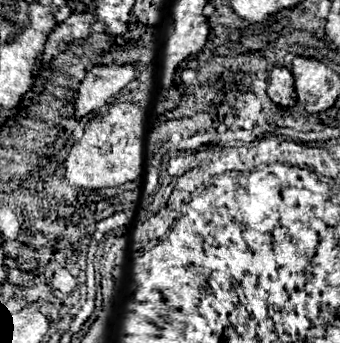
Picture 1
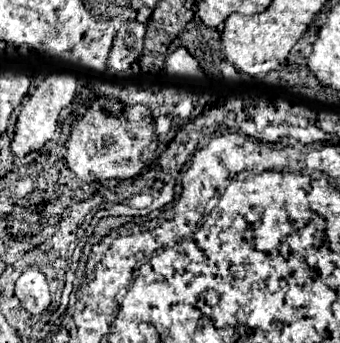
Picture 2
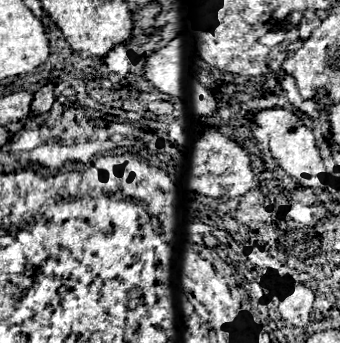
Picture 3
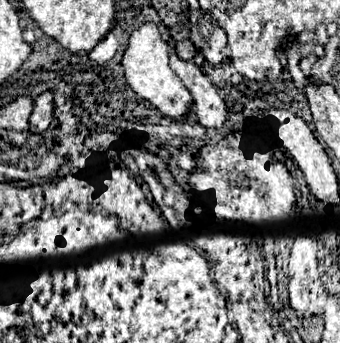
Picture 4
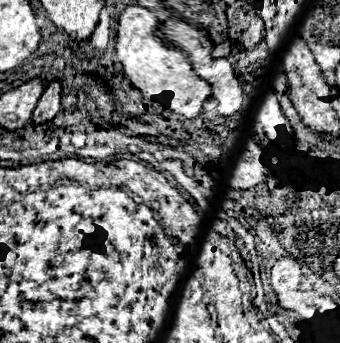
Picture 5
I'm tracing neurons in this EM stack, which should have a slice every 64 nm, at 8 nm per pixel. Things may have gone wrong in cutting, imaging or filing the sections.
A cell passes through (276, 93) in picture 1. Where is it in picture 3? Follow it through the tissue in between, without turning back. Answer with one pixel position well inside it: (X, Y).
(43, 99)

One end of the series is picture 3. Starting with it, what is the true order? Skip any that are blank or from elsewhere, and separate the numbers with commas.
3, 2, 4, 5, 1

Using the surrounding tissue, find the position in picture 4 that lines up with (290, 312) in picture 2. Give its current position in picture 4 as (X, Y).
(50, 305)

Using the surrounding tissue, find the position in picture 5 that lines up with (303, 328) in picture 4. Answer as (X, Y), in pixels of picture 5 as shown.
(289, 328)

